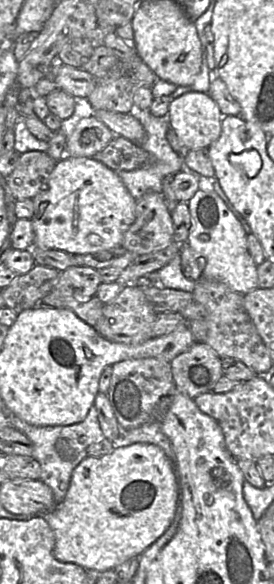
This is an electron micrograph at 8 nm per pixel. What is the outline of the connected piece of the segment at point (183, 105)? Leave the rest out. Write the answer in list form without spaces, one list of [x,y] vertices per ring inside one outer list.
[[[187,92],[170,103],[168,121],[188,150],[208,148],[220,136],[223,114],[208,93]]]

